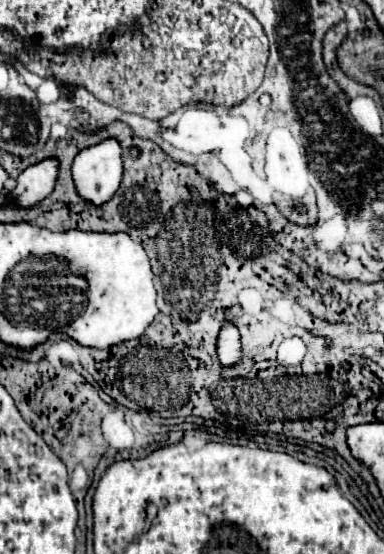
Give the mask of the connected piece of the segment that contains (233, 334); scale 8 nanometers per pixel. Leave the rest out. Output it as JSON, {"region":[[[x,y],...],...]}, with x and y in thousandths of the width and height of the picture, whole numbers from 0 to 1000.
{"region":[[[581,579],[565,616],[560,616],[560,637],[581,662],[612,662],[633,648],[633,623],[628,623],[628,601],[622,590],[602,579]]]}

